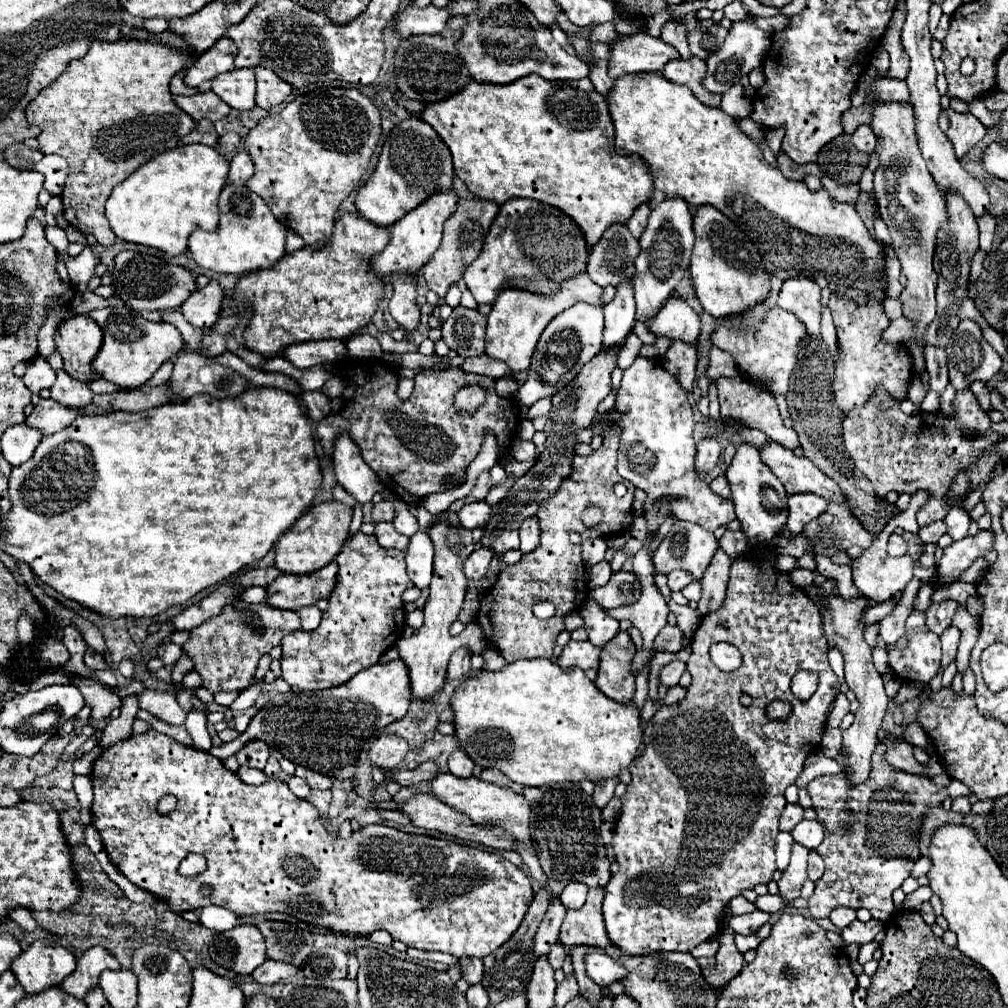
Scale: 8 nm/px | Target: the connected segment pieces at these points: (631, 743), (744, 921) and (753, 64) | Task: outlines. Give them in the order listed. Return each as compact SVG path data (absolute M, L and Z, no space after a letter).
M530 659L506 665L502 671L478 671L456 689L452 697L454 725L460 747L482 767L500 769L512 781L526 787L564 781L606 781L616 779L620 769L632 765L642 753L640 709L632 703L614 703L582 673L582 669L562 669L550 659Z
M756 909L754 913L748 915L740 915L740 917L730 917L728 919L728 927L734 929L740 935L754 935L764 923L770 921L770 913L764 913L760 909Z
M750 17L744 19L744 21L736 21L732 25L730 33L728 33L728 41L714 55L708 57L708 61L706 61L708 63L708 71L706 71L706 75L702 79L702 85L708 91L712 91L712 93L724 93L724 91L728 91L732 85L740 83L740 79L744 75L748 75L752 69L756 69L756 67L762 65L768 49L770 49L770 37L768 37L766 31L758 29L752 23Z

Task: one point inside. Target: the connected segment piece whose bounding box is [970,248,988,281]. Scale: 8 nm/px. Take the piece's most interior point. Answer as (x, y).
(981, 255)

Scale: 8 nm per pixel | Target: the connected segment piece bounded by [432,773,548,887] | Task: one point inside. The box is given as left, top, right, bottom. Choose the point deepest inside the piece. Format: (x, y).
(486, 804)

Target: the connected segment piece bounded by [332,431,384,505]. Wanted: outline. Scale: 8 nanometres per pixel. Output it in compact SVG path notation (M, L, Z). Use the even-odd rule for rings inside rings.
M346 431L334 439L334 471L338 485L342 485L358 503L370 503L374 493L384 489L380 477L366 465L358 445Z

